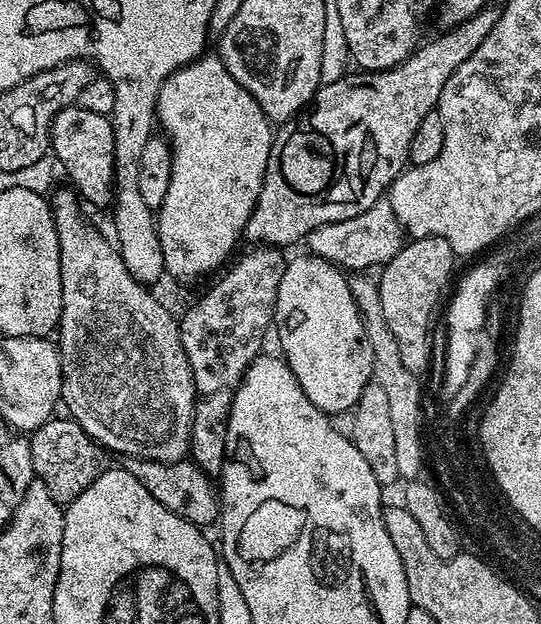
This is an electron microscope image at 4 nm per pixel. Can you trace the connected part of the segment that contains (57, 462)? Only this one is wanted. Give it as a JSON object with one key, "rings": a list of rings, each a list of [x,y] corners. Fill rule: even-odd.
{"rings":[[[54,416],[46,424],[42,424],[37,430],[30,434],[30,456],[32,457],[32,473],[46,486],[50,496],[61,504],[72,502],[106,468],[106,451],[100,443],[95,442],[77,422],[73,422],[71,417]]]}

